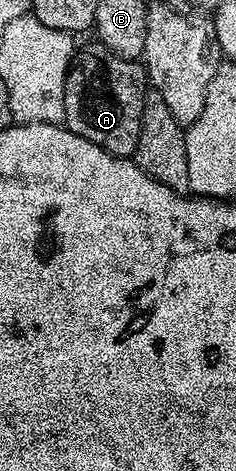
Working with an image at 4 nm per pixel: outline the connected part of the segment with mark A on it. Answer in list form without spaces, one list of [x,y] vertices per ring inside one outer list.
[[[76,54],[71,60],[65,81],[63,123],[73,133],[101,145],[114,155],[134,156],[141,133],[141,117],[147,104],[147,68],[133,59],[103,55]]]

